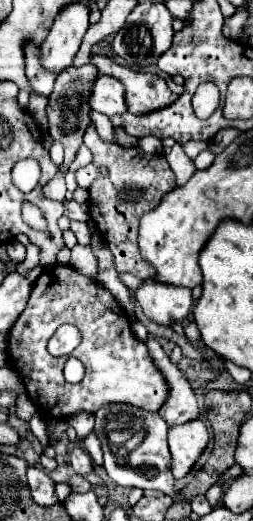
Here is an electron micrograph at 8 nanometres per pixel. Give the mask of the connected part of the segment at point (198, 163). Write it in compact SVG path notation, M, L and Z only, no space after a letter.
M207 149L197 156L194 160L194 164L197 170L204 170L213 163L214 159L215 154L210 149Z

